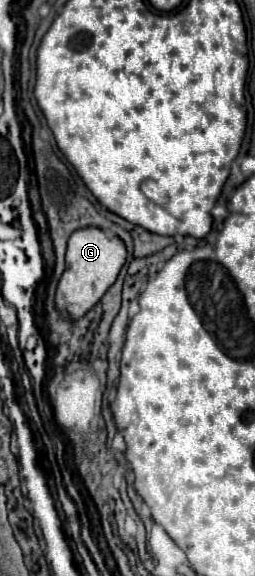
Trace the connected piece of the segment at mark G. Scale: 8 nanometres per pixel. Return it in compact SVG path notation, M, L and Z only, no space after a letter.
M96 226L76 230L68 240L66 270L56 290L56 306L60 310L66 310L70 318L80 318L116 282L124 262L126 262L126 246L118 236L108 236L102 228Z

